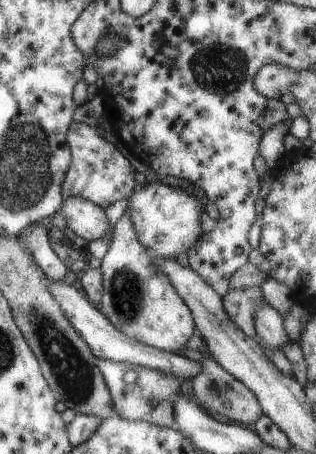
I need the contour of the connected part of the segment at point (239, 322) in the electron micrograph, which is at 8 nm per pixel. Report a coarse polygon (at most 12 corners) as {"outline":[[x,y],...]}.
{"outline":[[259,286],[230,289],[223,296],[230,320],[256,339],[254,314],[264,303]]}

